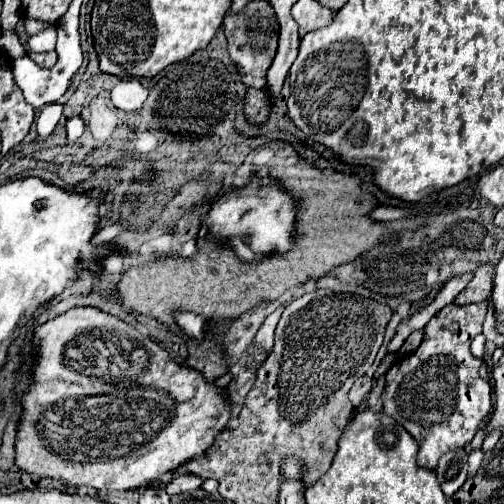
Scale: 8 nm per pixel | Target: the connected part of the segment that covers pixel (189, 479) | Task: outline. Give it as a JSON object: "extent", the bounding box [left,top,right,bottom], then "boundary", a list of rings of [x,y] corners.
{"extent":[167,474,203,494],"boundary":[[[179,474],[175,476],[169,484],[167,484],[167,492],[169,494],[179,494],[179,492],[189,492],[189,490],[195,490],[203,484],[203,478],[195,476],[195,474]]]}

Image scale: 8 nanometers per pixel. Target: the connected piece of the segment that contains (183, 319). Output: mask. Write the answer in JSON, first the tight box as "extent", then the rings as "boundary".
{"extent":[175,312,205,338],"boundary":[[[177,312],[179,316],[175,316],[177,318],[177,324],[189,334],[189,336],[193,336],[193,338],[201,338],[205,332],[205,322],[203,322],[203,318],[201,316],[195,316],[195,314],[191,314],[191,312]]]}

